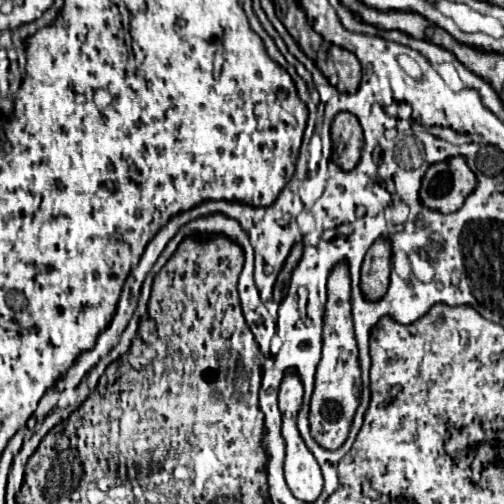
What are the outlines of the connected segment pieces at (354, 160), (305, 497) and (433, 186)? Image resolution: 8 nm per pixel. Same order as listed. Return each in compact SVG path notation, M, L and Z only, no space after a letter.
M338 114L331 125L332 160L344 172L356 168L360 160L360 152L364 146L362 128L356 116L352 114Z
M286 456L284 476L290 492L302 502L314 502L324 488L320 466L308 456Z
M454 156L432 164L426 170L420 188L420 202L430 210L450 214L464 204L474 186L476 176L466 166L466 160Z

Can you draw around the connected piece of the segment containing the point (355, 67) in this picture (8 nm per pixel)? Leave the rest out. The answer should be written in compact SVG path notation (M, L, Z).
M332 46L332 60L338 70L338 86L336 86L338 92L354 94L362 80L362 68L358 58L348 50Z

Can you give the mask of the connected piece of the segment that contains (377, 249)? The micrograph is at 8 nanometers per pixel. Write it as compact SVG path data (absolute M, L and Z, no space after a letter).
M376 240L362 264L360 290L366 300L378 302L384 298L390 284L390 270L390 244L388 240Z

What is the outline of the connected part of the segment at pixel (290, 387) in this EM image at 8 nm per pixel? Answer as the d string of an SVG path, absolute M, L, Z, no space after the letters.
M288 372L288 376L284 378L280 386L280 394L278 394L280 412L288 416L298 416L302 408L302 396L304 396L304 388L300 384L300 378L296 376L296 372Z

